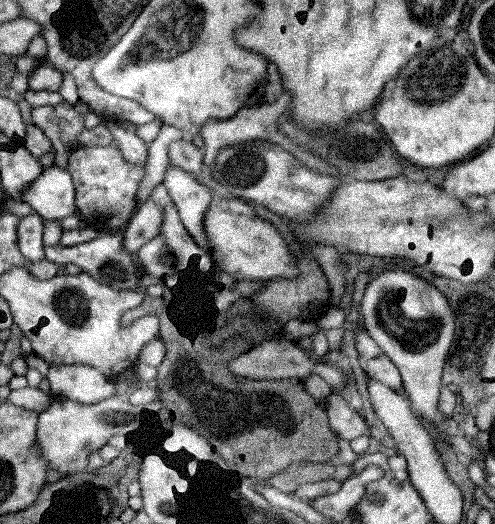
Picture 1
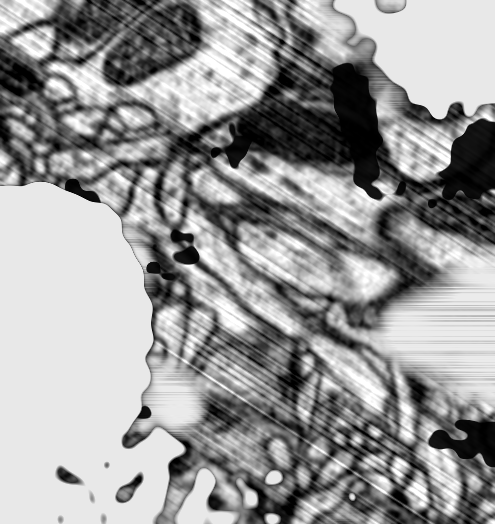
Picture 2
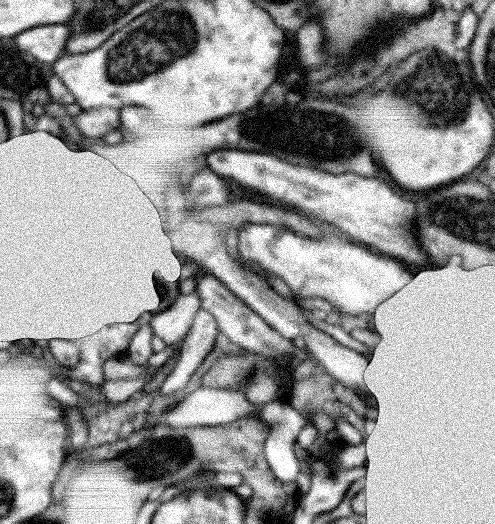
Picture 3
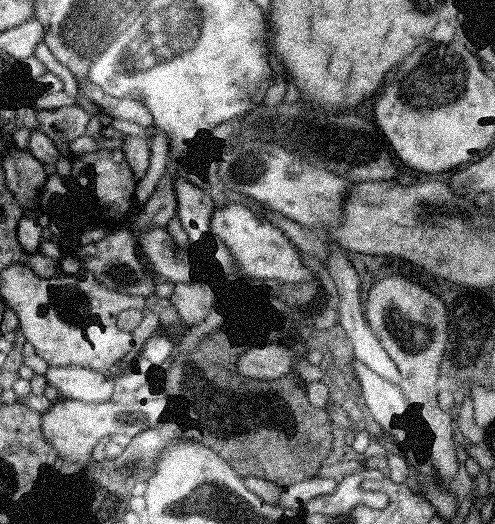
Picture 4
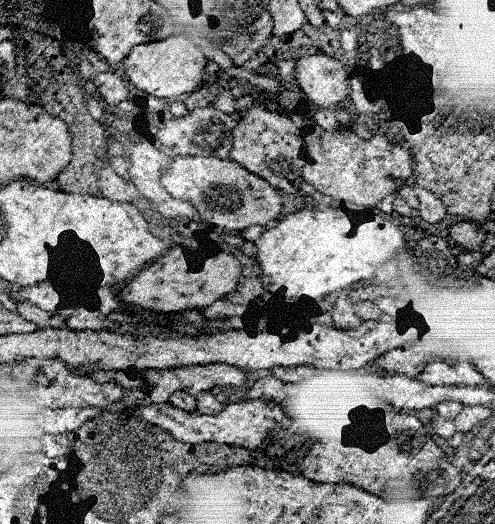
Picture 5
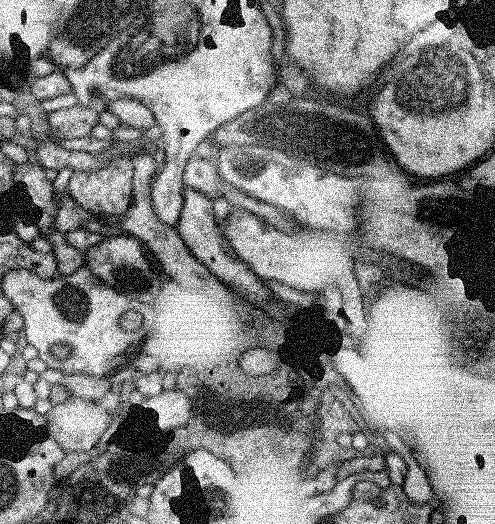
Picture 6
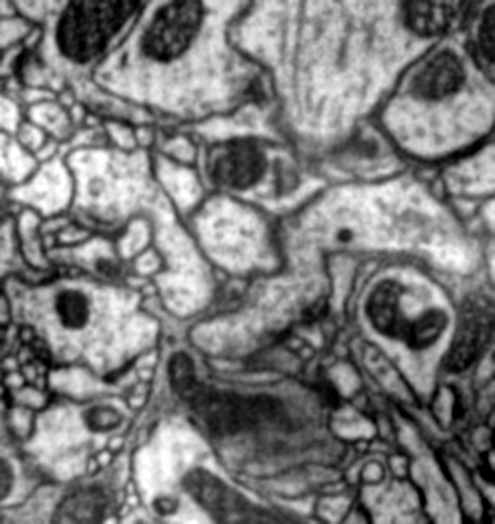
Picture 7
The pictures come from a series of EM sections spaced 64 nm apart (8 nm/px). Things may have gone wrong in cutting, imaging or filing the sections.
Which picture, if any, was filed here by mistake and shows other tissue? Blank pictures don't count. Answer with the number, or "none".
5

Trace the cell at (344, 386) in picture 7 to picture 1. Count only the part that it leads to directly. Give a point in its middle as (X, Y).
(276, 359)

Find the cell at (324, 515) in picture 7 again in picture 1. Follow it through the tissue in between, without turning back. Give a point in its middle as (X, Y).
(341, 505)

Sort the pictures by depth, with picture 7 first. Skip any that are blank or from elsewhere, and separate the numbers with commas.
7, 1, 4, 6, 2, 3

